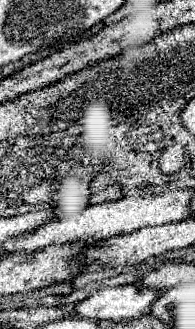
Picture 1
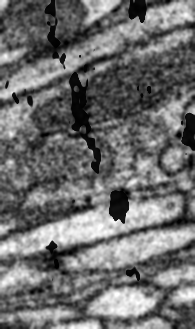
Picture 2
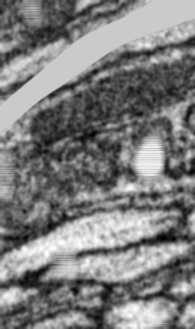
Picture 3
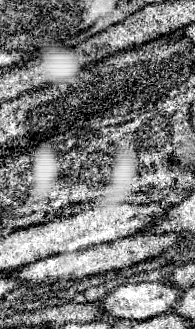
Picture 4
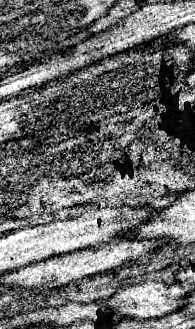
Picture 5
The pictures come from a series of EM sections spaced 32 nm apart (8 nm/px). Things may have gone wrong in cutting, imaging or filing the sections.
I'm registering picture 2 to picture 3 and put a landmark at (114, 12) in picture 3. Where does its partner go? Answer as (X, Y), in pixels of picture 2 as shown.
(120, 22)

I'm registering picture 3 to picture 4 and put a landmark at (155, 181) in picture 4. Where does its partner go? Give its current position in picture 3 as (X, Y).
(158, 186)

